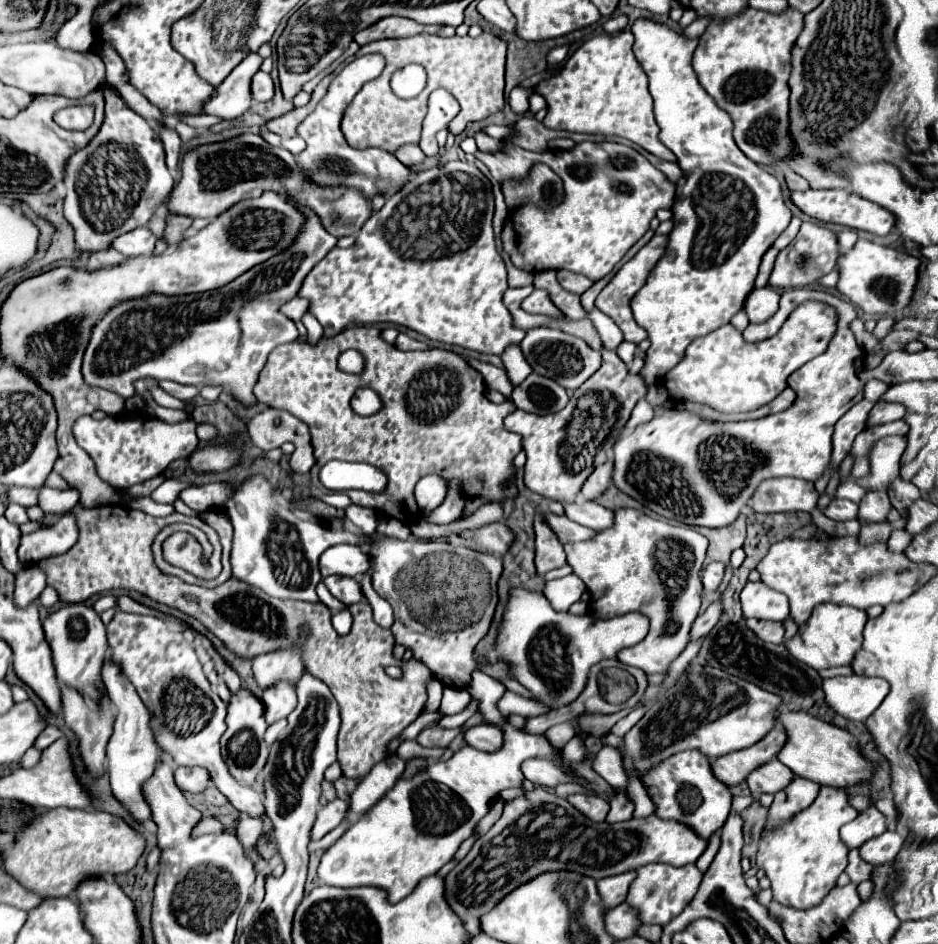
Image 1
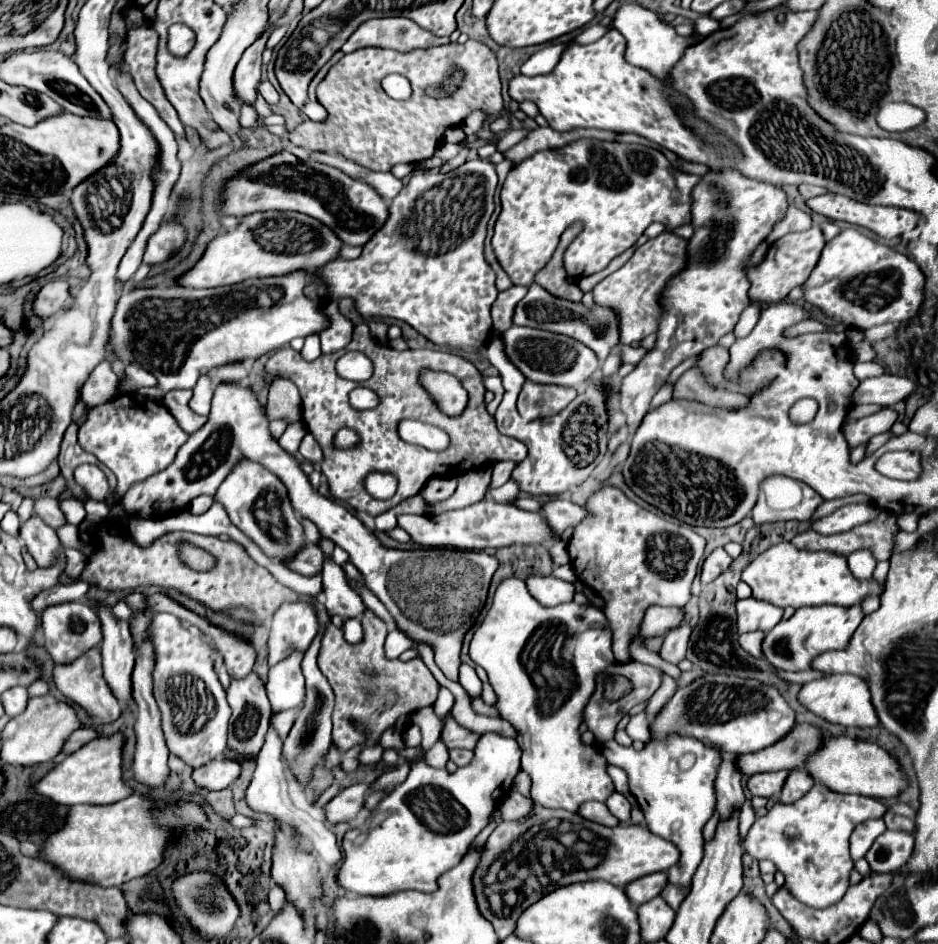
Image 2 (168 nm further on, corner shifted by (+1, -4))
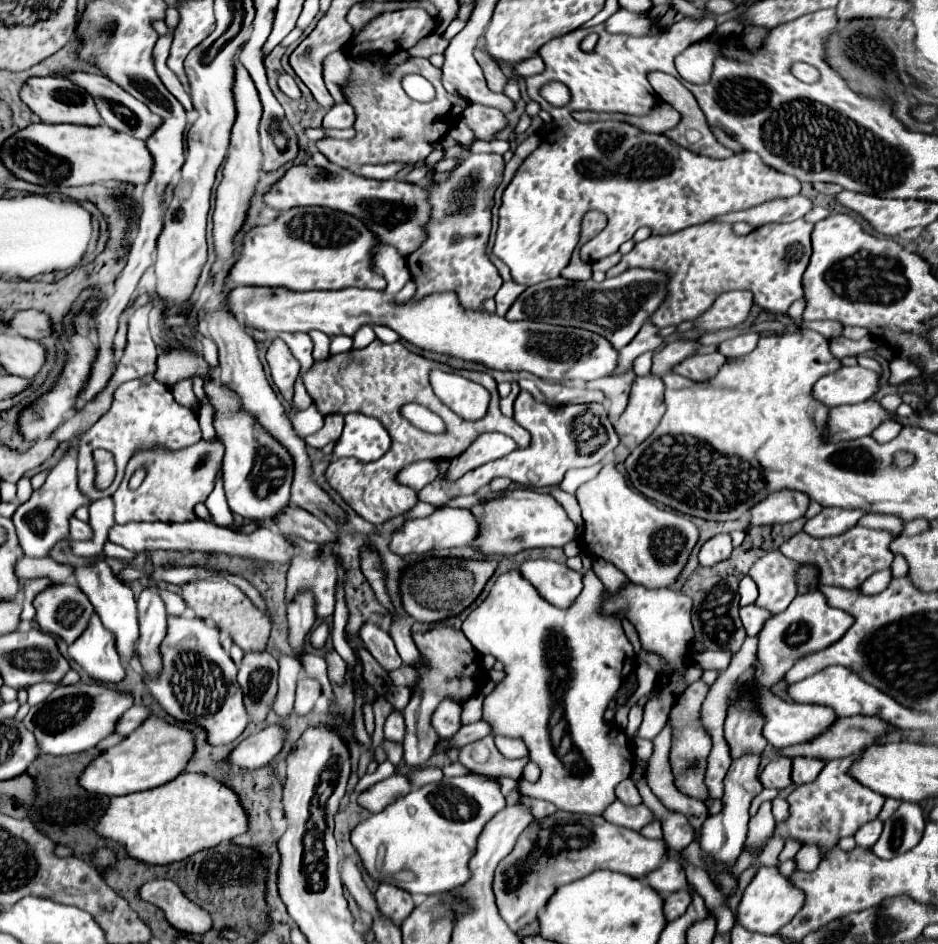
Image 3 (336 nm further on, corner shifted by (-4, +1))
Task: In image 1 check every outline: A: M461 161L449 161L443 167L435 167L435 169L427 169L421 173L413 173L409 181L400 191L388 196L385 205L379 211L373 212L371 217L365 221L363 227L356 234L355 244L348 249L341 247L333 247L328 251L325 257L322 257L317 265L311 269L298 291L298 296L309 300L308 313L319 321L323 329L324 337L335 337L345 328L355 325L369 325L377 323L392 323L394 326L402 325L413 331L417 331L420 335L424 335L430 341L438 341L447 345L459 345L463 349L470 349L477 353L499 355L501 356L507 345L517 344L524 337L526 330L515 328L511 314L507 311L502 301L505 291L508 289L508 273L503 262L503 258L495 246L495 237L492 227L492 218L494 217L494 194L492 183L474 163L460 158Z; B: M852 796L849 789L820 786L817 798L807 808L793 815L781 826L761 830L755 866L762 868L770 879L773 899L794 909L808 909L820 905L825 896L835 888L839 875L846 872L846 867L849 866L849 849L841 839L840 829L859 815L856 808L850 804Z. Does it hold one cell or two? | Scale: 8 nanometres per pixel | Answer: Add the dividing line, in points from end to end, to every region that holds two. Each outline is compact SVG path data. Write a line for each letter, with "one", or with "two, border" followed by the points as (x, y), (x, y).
A: one
B: one

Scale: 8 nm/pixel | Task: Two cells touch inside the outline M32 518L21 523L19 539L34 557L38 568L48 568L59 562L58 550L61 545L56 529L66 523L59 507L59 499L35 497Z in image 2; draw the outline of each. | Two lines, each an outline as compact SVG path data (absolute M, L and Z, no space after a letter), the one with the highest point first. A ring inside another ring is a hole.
M36 496L33 514L46 522L46 525L53 527L54 530L66 523L65 515L59 507L59 499L54 499L53 497Z
M32 516L19 528L19 539L34 557L38 568L48 568L59 562L61 545L56 530L37 516Z

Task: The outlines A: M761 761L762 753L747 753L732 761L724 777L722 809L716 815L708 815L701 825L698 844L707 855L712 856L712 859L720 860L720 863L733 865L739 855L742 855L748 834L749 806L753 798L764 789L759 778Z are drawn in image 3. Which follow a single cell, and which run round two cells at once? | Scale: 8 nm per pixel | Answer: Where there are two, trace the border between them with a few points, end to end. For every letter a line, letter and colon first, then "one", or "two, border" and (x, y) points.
A: one

